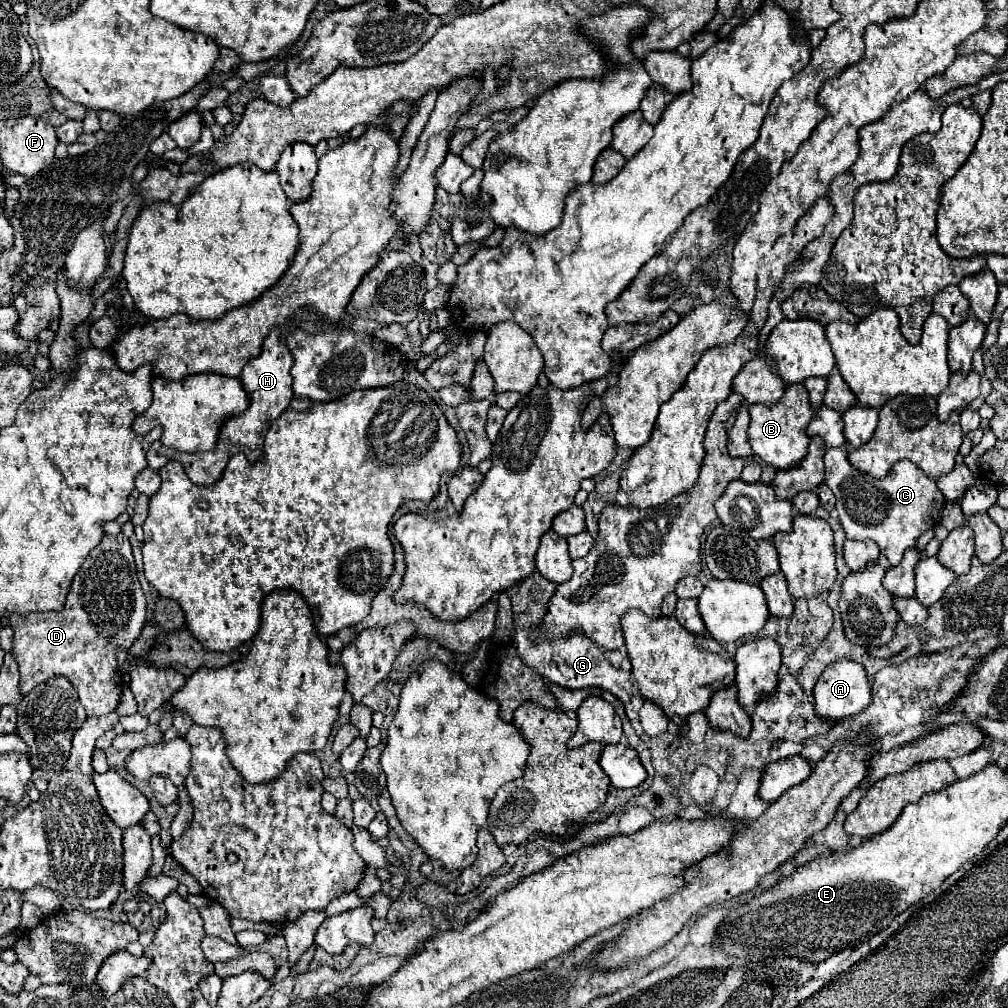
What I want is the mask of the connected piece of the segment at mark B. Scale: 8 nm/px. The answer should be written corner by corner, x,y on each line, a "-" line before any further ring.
803,383
787,385
787,391
783,393
783,397
771,407
761,405
761,403
751,405
749,415
751,415
751,423
747,429
749,445
751,445
753,453
757,457
761,457
767,465
771,465
775,469
789,469
789,467
797,465
803,459
803,455
807,455
809,437
805,433
805,429
807,429
809,421
813,419
813,409
809,407
809,395
807,395
807,389
803,387

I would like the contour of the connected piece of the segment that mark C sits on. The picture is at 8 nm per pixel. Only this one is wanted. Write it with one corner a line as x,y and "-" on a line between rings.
845,445
825,451
825,483
837,497
839,523
849,539
875,541
881,549
881,555
885,555
891,565
899,565
905,549
915,549
917,539
929,527
937,525
945,499
937,489
935,479
925,475
909,459
897,461
883,479
875,479
857,471
847,461
847,453
849,449

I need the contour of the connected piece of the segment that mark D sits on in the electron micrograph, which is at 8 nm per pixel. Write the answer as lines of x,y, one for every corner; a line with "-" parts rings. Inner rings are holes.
105,535
77,571
63,611
11,615
13,655
19,665
19,687
29,693
51,677
67,677
85,707
87,717
115,711
121,699
121,675
115,653
141,635
147,603
137,579
131,541
125,535

